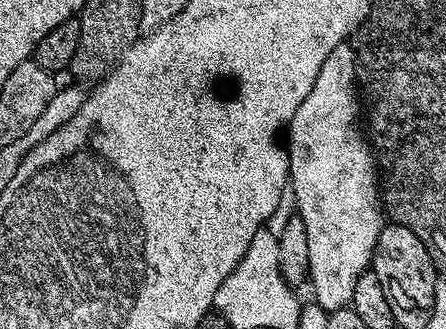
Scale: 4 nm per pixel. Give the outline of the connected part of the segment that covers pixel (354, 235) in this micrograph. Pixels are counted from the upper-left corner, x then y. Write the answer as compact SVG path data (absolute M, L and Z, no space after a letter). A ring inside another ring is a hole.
M345 43L334 47L330 51L326 63L322 63L322 71L318 71L318 79L314 79L314 87L310 87L310 95L306 95L306 100L298 111L294 111L294 119L289 123L286 130L286 148L288 151L288 175L290 178L290 193L296 196L295 212L306 223L306 239L310 243L310 267L308 268L308 281L312 285L312 293L315 304L321 305L326 311L342 309L351 306L354 287L358 284L360 276L369 272L372 263L372 252L376 246L376 240L380 230L386 224L385 214L382 212L382 190L378 184L378 166L373 150L362 132L362 125L356 122L356 109L358 113L358 82L356 79L356 50L351 44Z

